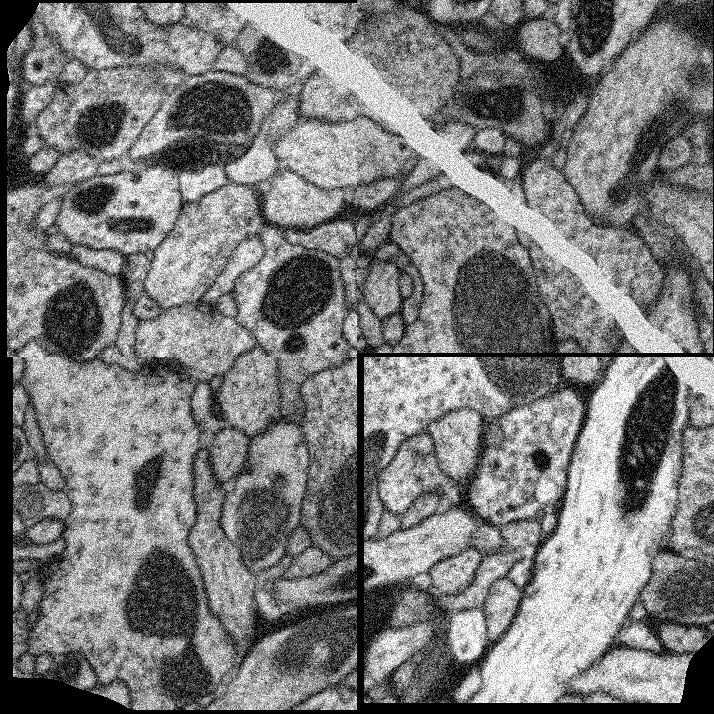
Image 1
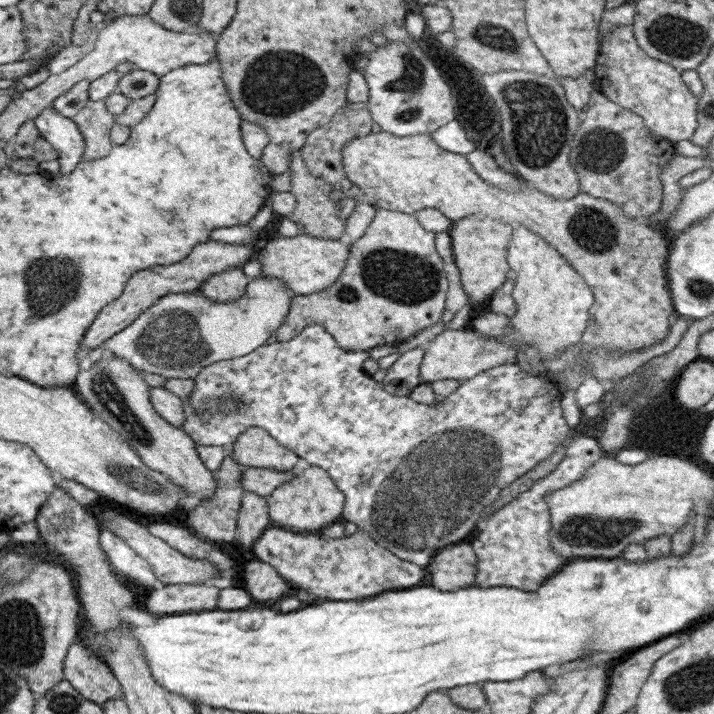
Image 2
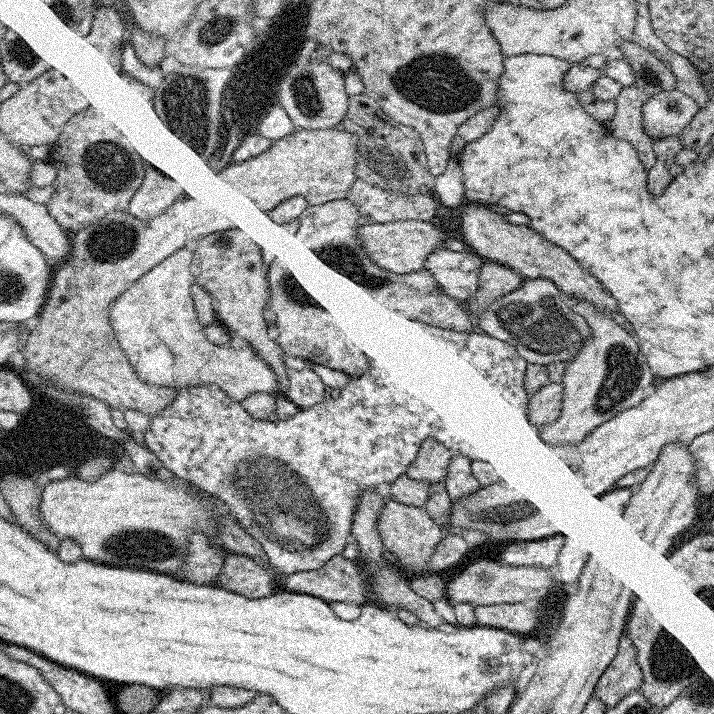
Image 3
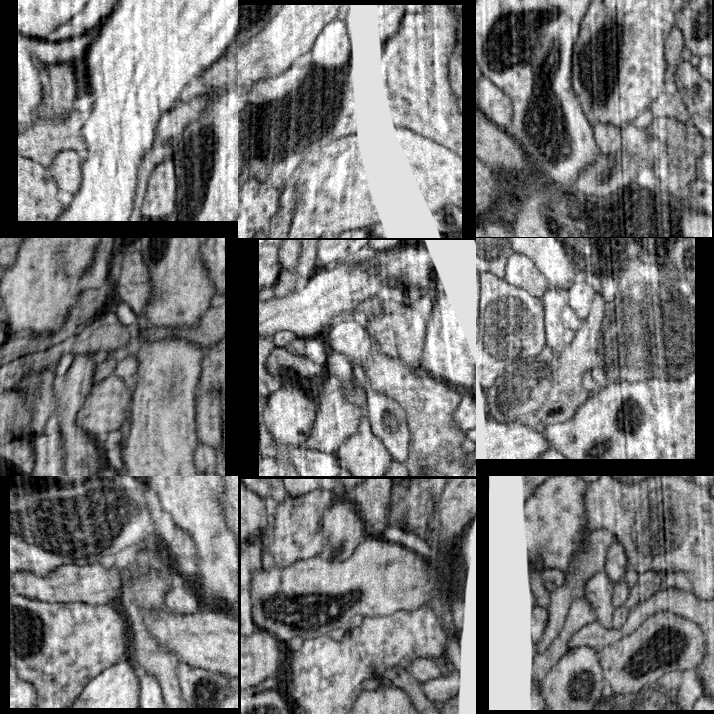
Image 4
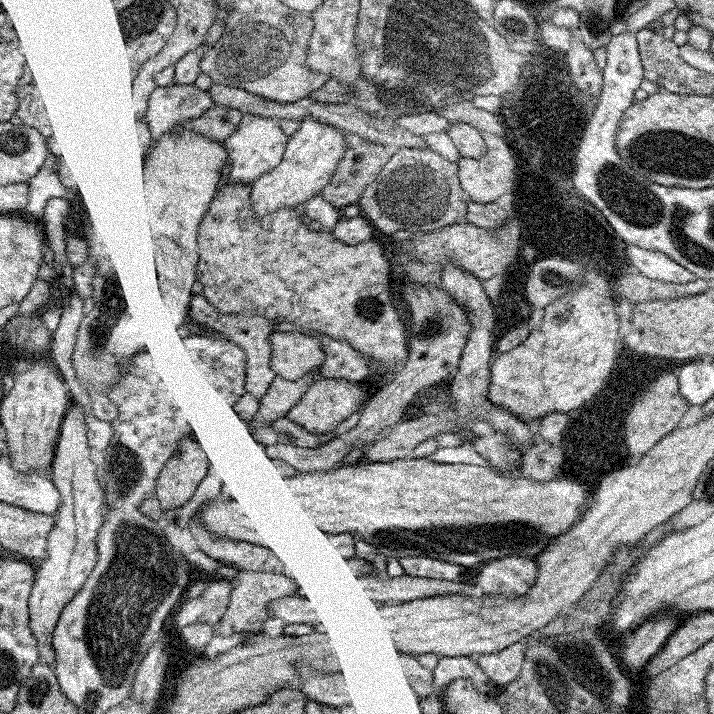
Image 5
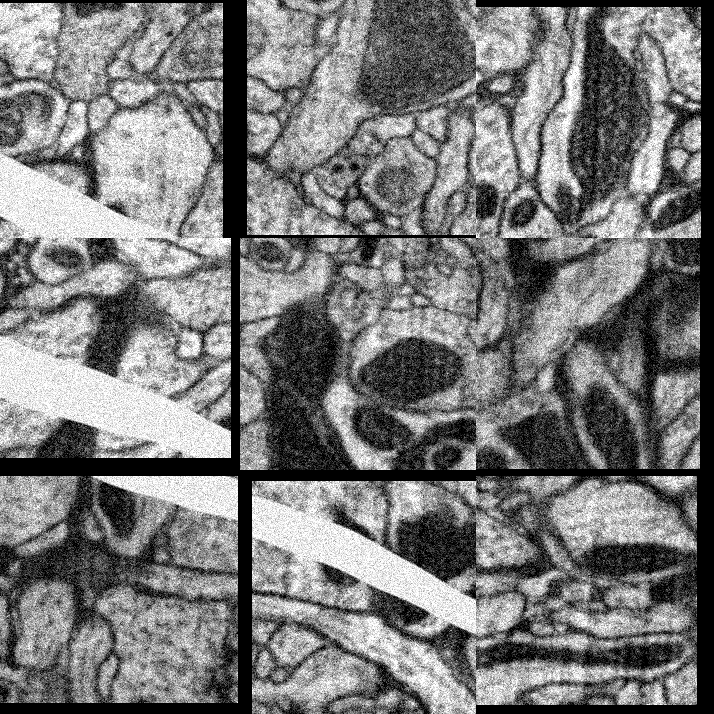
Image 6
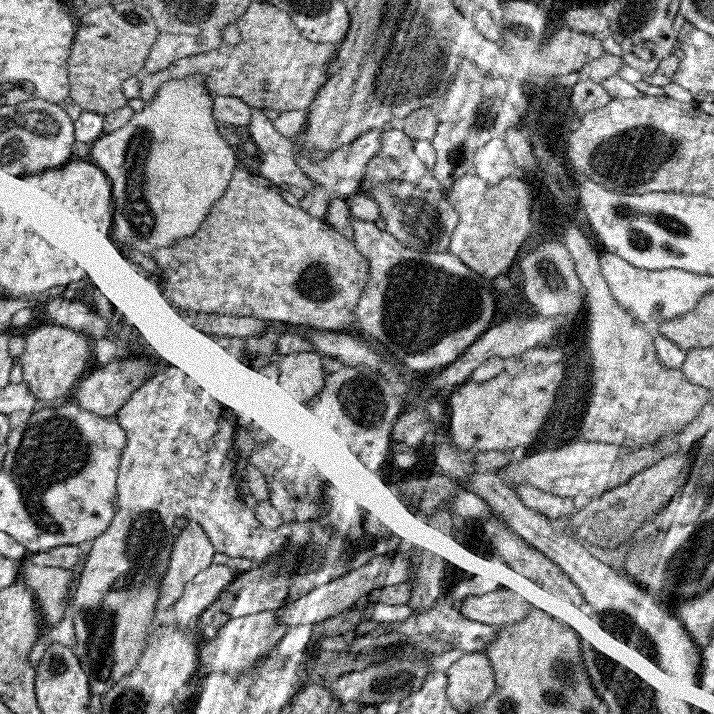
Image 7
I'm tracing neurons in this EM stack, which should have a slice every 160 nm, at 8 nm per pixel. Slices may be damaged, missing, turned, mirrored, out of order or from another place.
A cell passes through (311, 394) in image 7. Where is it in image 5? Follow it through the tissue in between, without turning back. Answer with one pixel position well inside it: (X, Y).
(293, 355)

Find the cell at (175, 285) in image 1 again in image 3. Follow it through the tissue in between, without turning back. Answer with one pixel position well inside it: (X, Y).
(73, 349)

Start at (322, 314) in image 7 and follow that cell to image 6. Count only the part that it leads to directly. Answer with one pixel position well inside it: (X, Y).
(267, 493)

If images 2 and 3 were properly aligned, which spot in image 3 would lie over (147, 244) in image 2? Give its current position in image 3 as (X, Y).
(576, 233)

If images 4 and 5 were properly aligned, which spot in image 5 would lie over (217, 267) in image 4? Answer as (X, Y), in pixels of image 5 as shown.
(449, 470)

